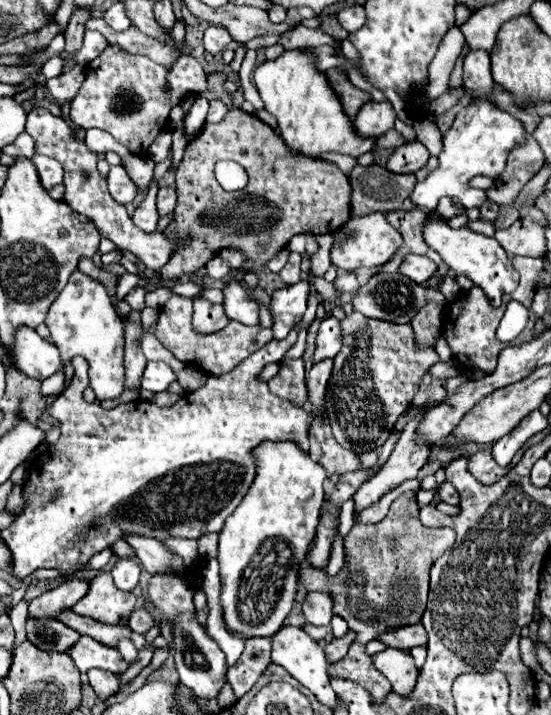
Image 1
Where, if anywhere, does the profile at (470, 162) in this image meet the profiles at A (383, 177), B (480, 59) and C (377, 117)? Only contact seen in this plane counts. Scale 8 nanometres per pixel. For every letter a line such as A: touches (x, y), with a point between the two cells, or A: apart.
A: touches (412, 190)
B: touches (480, 95)
C: apart

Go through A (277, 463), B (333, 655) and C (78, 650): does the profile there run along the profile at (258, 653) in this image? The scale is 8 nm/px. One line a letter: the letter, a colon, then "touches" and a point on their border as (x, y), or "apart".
A: touches (258, 636)
B: apart
C: apart

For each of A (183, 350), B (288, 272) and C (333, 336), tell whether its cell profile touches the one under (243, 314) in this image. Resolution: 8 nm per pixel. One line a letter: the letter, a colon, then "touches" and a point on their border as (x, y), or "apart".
A: touches (243, 323)
B: apart
C: apart

